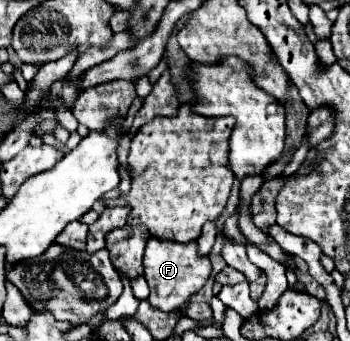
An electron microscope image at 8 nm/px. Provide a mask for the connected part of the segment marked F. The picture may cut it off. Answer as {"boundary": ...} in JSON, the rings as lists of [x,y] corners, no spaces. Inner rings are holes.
{"boundary":[[[150,238],[144,252],[144,278],[150,286],[148,302],[150,306],[162,312],[180,310],[194,292],[198,292],[212,272],[210,258],[198,256],[196,242],[178,244],[178,242],[164,242],[158,238]]]}

